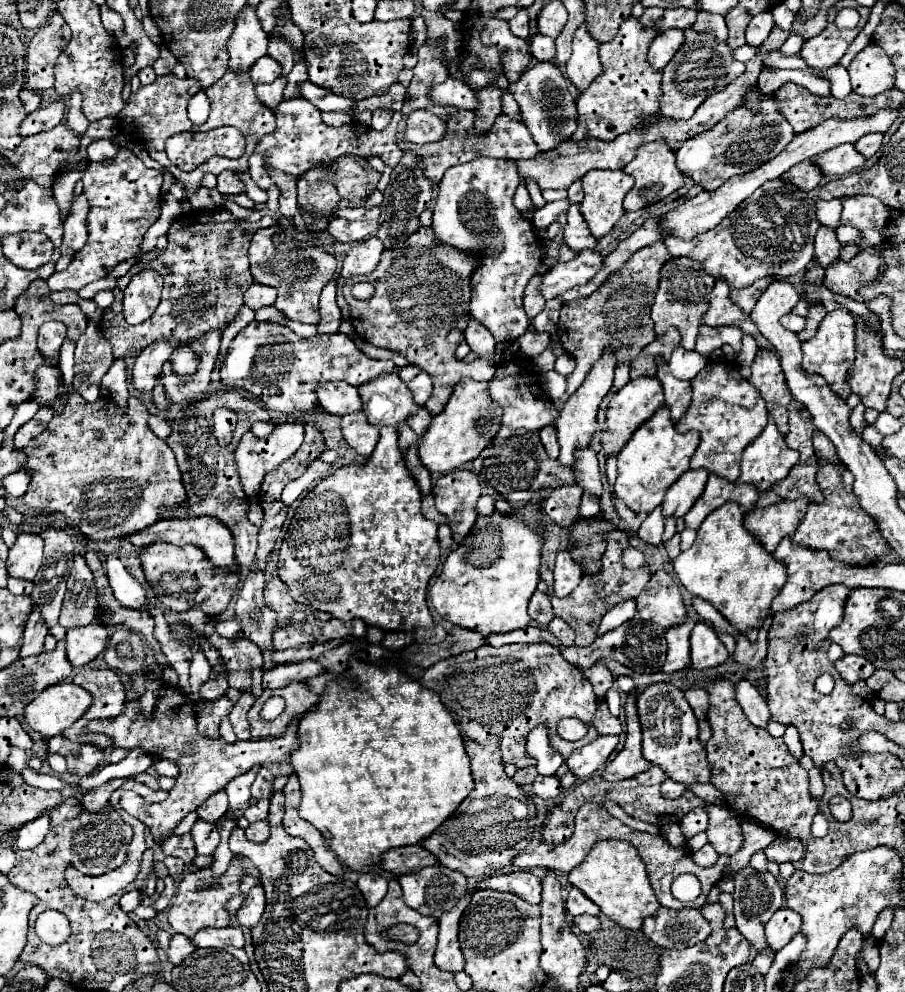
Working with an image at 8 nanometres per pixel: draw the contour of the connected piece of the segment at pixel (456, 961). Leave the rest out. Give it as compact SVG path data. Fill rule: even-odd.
M466 892L460 902L446 914L440 916L440 934L438 934L438 948L434 953L434 964L440 970L460 972L464 968L464 958L458 946L458 920L470 902L470 892Z

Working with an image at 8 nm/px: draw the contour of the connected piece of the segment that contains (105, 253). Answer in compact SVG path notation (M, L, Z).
M118 150L112 162L90 162L82 176L84 196L90 202L88 214L88 242L74 254L70 266L64 272L54 272L46 282L50 290L80 290L86 284L104 278L112 268L124 260L134 258L140 252L142 238L150 224L158 218L162 172L146 168L140 158L130 150Z

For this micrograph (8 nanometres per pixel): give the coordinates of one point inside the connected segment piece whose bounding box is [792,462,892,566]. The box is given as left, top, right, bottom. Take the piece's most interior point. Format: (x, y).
(839, 525)

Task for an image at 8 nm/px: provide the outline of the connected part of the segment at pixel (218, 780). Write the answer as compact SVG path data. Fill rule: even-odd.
M116 630L108 642L108 648L104 652L104 660L112 670L122 670L126 674L134 674L134 694L128 698L128 704L124 708L124 712L112 720L90 720L84 734L106 734L112 738L114 746L130 750L132 746L140 746L142 750L146 750L148 754L152 754L154 758L166 758L170 762L174 762L180 770L180 774L176 776L176 784L174 788L168 792L168 798L160 804L150 804L146 802L142 796L130 792L124 794L120 798L120 808L126 810L128 814L136 816L140 822L144 822L146 826L150 826L154 840L164 840L170 830L192 810L196 810L208 796L212 796L214 792L222 790L232 778L244 774L246 770L254 768L254 766L266 766L272 762L282 762L288 760L290 754L294 750L298 750L300 746L300 738L298 738L298 724L300 718L294 718L284 734L276 736L276 738L260 738L260 740L236 740L234 744L228 744L224 738L218 740L210 740L198 734L196 730L196 716L192 712L192 700L188 696L184 696L180 690L170 688L166 684L160 686L158 690L158 702L156 708L150 716L150 720L144 720L140 716L140 706L138 706L138 698L144 690L144 682L146 676L142 676L144 672L144 640L142 636L138 636L136 632L130 630ZM118 642L128 642L132 646L132 656L130 658L122 658L118 656ZM132 738L138 742L132 744Z

